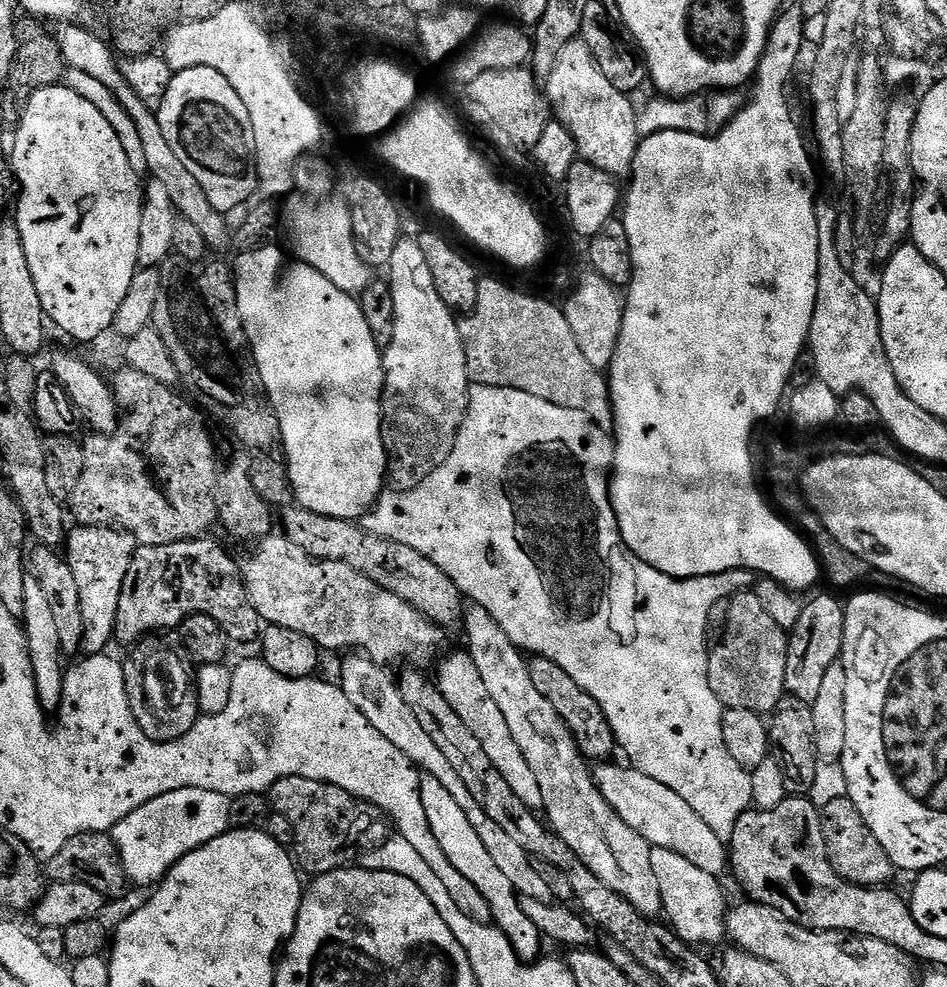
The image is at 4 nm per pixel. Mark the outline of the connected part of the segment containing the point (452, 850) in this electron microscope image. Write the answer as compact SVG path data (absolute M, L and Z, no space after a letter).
M421 775L420 793L422 810L426 810L426 822L430 824L430 834L442 850L442 854L446 854L450 866L454 866L454 870L458 870L458 874L462 874L462 878L466 878L466 882L470 882L470 886L474 886L474 890L478 890L478 894L486 898L495 927L499 928L502 934L506 934L518 959L526 964L537 963L542 956L540 947L546 944L541 925L535 924L529 918L525 905L520 905L522 900L516 888L510 886L510 882L503 877L498 866L494 866L490 854L486 854L486 846L482 846L482 838L478 838L474 826L470 826L466 812L458 806L458 802L454 802L454 798L450 798L450 792L433 776Z

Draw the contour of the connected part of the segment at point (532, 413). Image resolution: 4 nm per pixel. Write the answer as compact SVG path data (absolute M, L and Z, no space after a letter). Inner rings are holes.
M476 384L471 389L468 397L468 413L464 415L464 420L460 424L460 432L456 436L456 441L452 447L452 453L446 458L446 462L442 466L438 466L438 470L434 470L434 474L430 474L430 478L426 478L421 482L418 490L412 490L407 493L408 500L404 500L403 493L388 490L381 493L379 500L373 505L371 511L364 517L361 517L360 526L364 532L371 534L374 537L380 537L383 540L394 540L411 548L416 548L418 554L422 554L430 562L434 562L439 568L444 571L448 577L455 582L460 588L461 593L473 605L485 608L485 610L492 615L494 620L498 622L498 626L502 626L502 630L510 638L510 642L515 644L517 648L523 650L525 653L531 654L533 657L545 656L550 662L558 662L558 666L562 666L562 670L566 670L566 674L570 674L570 678L574 678L574 682L578 682L578 686L582 686L582 690L592 696L592 701L604 712L604 717L607 718L608 724L612 728L612 732L616 736L616 743L624 752L629 756L631 763L641 772L650 778L654 778L654 782L662 782L662 786L670 786L670 790L674 790L674 794L678 794L690 802L690 806L694 810L694 814L698 814L698 818L702 818L702 822L706 822L706 826L710 826L710 830L714 830L714 834L718 834L721 838L731 837L734 826L738 822L738 818L744 812L749 811L753 807L752 803L752 778L749 769L743 768L738 762L734 762L734 758L730 758L730 754L724 745L722 738L722 718L726 711L720 699L714 694L714 690L710 690L708 685L708 658L710 655L709 645L704 645L706 641L706 621L710 610L714 604L728 600L742 592L751 589L754 584L753 573L747 570L737 570L735 572L719 572L717 576L693 576L691 580L677 580L674 576L667 576L664 572L658 572L643 560L637 558L634 553L625 546L623 538L620 536L620 527L616 521L616 511L612 509L612 497L610 495L610 473L614 468L614 440L605 429L601 428L599 424L595 424L590 417L582 414L578 410L570 410L562 406L554 406L550 402L546 402L537 396L526 394L522 390L514 390L513 388L495 388L494 386L486 386L485 384Z

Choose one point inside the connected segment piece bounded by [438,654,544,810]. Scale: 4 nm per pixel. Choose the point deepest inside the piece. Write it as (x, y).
(460, 683)

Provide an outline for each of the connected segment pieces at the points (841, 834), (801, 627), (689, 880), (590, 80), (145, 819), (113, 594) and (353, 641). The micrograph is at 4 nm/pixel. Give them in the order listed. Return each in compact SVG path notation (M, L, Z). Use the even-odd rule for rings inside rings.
M845 798L830 802L830 806L821 811L820 825L824 831L828 860L838 876L860 888L879 888L889 883L888 879L894 875L890 858L886 850L882 850L882 842L878 842L870 826L866 826L862 814L858 814L858 806L854 806L852 800Z
M816 596L801 607L798 622L790 630L786 654L784 690L791 699L810 706L818 698L826 670L840 660L844 645L844 609L845 605L832 596Z
M653 848L651 866L657 879L660 897L663 900L664 914L673 932L685 944L694 948L714 946L724 942L727 935L728 905L718 883L719 879L706 875L698 866L686 861L680 854L665 848Z
M577 38L562 46L558 62L546 81L546 99L555 119L564 124L574 138L583 163L593 164L613 178L627 177L631 173L642 139L642 132L636 129L636 112L628 101L631 99L610 86L587 39Z
M183 788L154 798L118 822L110 835L120 851L124 873L135 884L159 885L183 856L229 831L229 797L214 790Z
M80 526L69 531L66 541L66 559L70 570L74 570L74 579L78 581L78 598L82 606L82 622L84 623L84 638L82 648L88 654L100 654L105 651L108 643L113 643L116 631L116 615L118 602L122 598L122 586L126 582L126 574L132 565L132 556L138 547L138 541L128 533L114 528L99 526Z
M273 534L263 539L258 547L260 549L248 561L243 561L242 575L250 602L265 625L298 630L298 634L306 634L306 638L324 650L352 648L348 650L355 650L381 666L396 664L399 660L428 664L439 654L446 636L445 629L426 619L414 606L398 598L398 594L386 591L349 564L337 560L317 560L284 534Z

